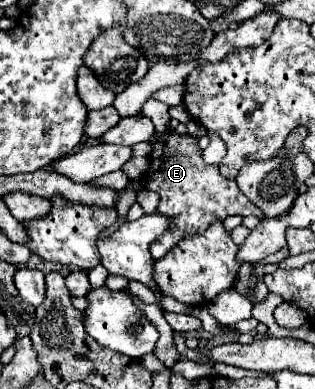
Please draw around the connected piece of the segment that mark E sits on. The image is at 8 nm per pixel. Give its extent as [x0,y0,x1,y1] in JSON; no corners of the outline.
[140,129,266,259]

